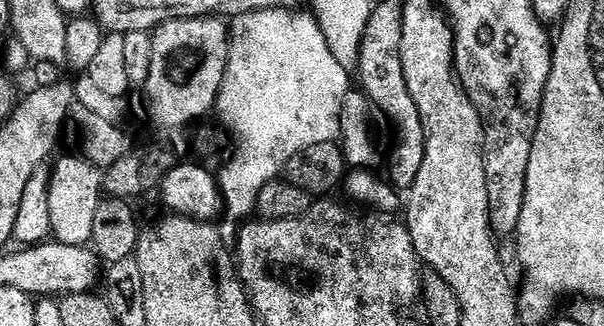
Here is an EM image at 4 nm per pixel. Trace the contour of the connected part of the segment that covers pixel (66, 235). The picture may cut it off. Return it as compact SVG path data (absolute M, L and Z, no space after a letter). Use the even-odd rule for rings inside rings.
M81 154L66 155L50 172L48 189L50 233L57 242L64 245L85 247L93 237L98 203L104 198L104 175L89 158Z

